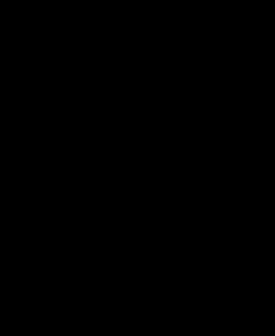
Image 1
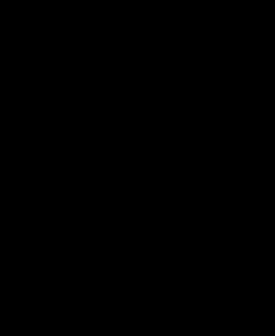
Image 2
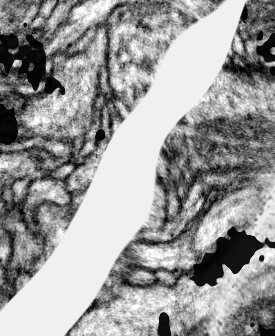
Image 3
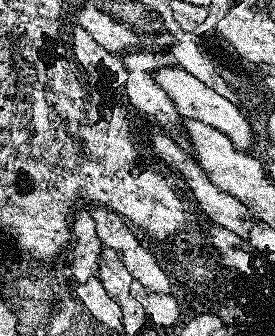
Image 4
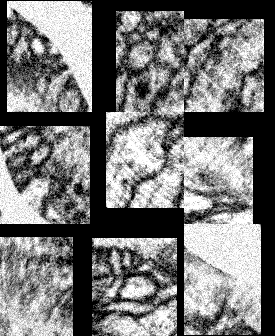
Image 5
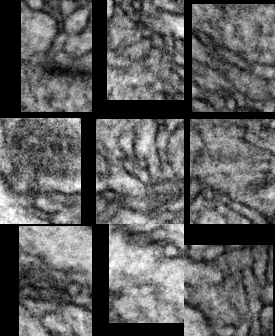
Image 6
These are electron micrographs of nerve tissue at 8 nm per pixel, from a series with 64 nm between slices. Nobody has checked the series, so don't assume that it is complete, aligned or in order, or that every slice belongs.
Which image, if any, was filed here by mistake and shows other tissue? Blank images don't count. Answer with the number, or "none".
4

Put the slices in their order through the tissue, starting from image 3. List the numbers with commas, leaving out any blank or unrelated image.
3, 6, 5

